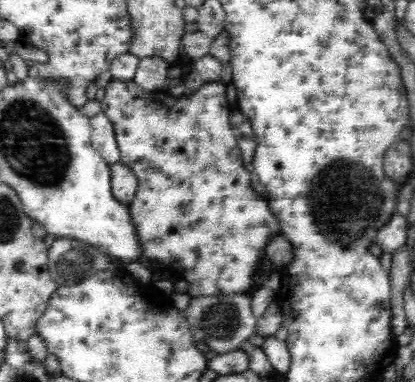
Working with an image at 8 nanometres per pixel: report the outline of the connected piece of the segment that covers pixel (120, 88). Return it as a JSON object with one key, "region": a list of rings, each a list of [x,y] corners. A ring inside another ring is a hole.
{"region":[[[106,79],[104,81],[105,92],[101,97],[102,113],[108,117],[112,123],[116,143],[120,151],[120,163],[127,164],[132,168],[132,173],[136,175],[137,189],[134,198],[127,203],[130,207],[130,213],[136,231],[139,232],[139,240],[143,244],[143,256],[151,262],[164,264],[166,269],[173,273],[180,273],[180,278],[186,279],[189,286],[185,293],[190,299],[196,296],[216,296],[216,294],[250,294],[255,289],[257,277],[260,275],[261,266],[265,261],[265,250],[272,238],[279,234],[277,222],[272,213],[268,210],[268,202],[265,201],[265,194],[260,194],[252,187],[250,183],[250,171],[241,156],[240,147],[238,147],[230,126],[230,114],[233,106],[229,105],[226,95],[227,84],[222,81],[204,83],[200,90],[187,93],[179,97],[173,97],[165,91],[150,92],[142,90],[133,80],[132,81],[114,81]]]}

